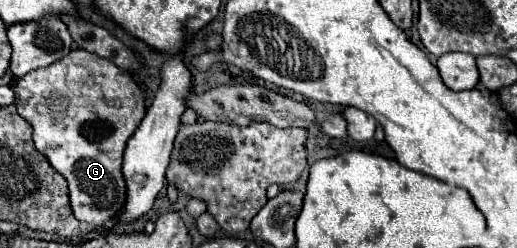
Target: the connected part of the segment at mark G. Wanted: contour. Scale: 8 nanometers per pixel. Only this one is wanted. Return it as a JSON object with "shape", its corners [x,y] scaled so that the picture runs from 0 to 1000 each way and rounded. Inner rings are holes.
{"shape":[[[147,198],[89,278],[58,286],[31,327],[31,440],[66,520],[66,593],[132,730],[143,875],[197,915],[244,827],[236,625],[248,560],[282,464],[271,351],[217,246]]]}

